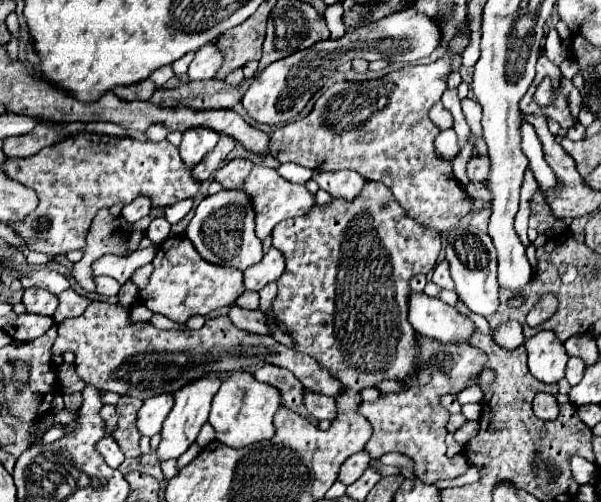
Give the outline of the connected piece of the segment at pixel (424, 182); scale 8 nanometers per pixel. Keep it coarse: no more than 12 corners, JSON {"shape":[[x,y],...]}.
{"shape":[[470,18],[426,66],[336,82],[270,154],[384,182],[444,232],[470,212],[428,118]]}

